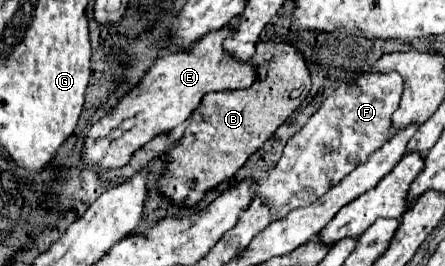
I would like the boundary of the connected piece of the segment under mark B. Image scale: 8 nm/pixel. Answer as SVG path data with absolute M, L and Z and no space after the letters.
M259 42L251 60L259 68L253 86L209 92L193 112L181 142L169 150L169 168L159 182L159 190L173 202L193 206L209 188L229 180L309 96L311 74L307 60L293 44Z

